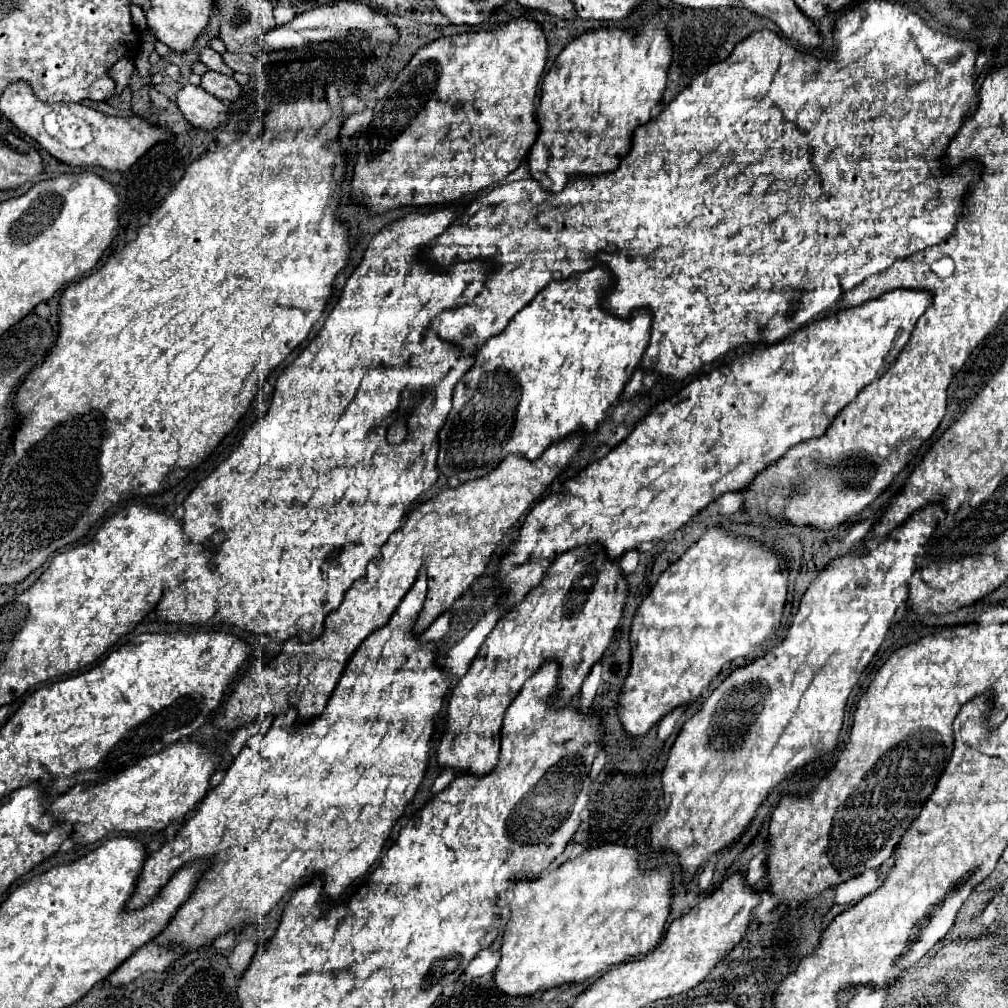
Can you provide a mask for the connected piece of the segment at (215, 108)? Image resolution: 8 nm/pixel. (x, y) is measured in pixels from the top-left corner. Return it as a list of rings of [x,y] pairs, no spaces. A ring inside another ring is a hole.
[[[184,84],[176,98],[186,120],[202,130],[216,130],[228,124],[228,108],[222,100],[208,94],[204,88],[194,84]]]

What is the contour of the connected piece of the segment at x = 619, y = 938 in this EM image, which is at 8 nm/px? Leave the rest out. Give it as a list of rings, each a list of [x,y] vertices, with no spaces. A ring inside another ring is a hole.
[[[606,844],[602,848],[590,848],[588,852],[580,854],[578,858],[574,858],[570,862],[564,862],[558,870],[544,874],[536,882],[530,882],[530,880],[518,882],[516,888],[514,888],[512,904],[508,906],[508,912],[506,912],[508,924],[506,924],[506,930],[504,930],[504,936],[502,936],[502,946],[500,946],[502,958],[500,958],[498,968],[494,970],[496,990],[506,994],[508,998],[526,998],[526,996],[534,996],[536,992],[546,992],[546,990],[552,990],[552,988],[558,988],[558,986],[564,986],[564,984],[582,984],[588,978],[598,976],[600,972],[608,972],[612,966],[624,964],[626,960],[632,960],[636,956],[642,956],[642,954],[650,952],[654,946],[658,946],[658,942],[662,938],[662,932],[664,932],[666,918],[670,914],[670,908],[668,908],[668,904],[672,900],[670,890],[672,890],[670,868],[664,866],[660,870],[646,870],[646,872],[638,870],[638,850],[634,846],[624,846],[624,844]]]

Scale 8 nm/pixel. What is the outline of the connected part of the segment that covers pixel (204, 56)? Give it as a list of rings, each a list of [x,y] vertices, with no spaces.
[[[204,48],[202,54],[200,54],[200,60],[214,72],[220,72],[220,74],[226,74],[226,76],[234,76],[234,70],[228,68],[222,60],[222,56],[218,52],[214,52],[212,48]]]

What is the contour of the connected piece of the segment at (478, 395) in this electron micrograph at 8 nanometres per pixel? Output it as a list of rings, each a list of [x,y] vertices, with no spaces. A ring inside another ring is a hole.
[[[596,266],[586,274],[546,286],[498,336],[486,340],[474,358],[472,368],[454,388],[452,410],[442,426],[436,468],[458,482],[486,476],[508,454],[538,460],[554,442],[572,434],[592,434],[606,420],[610,406],[624,392],[638,362],[650,342],[648,312],[634,312],[630,320],[620,320],[602,310],[602,298],[612,284],[610,272]]]

